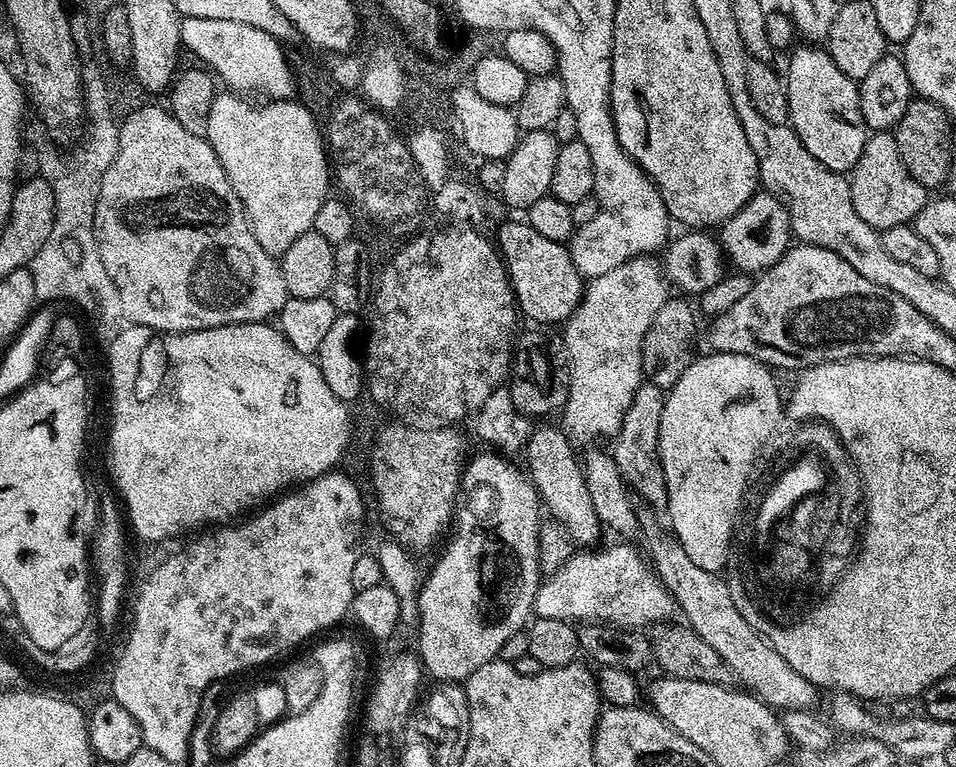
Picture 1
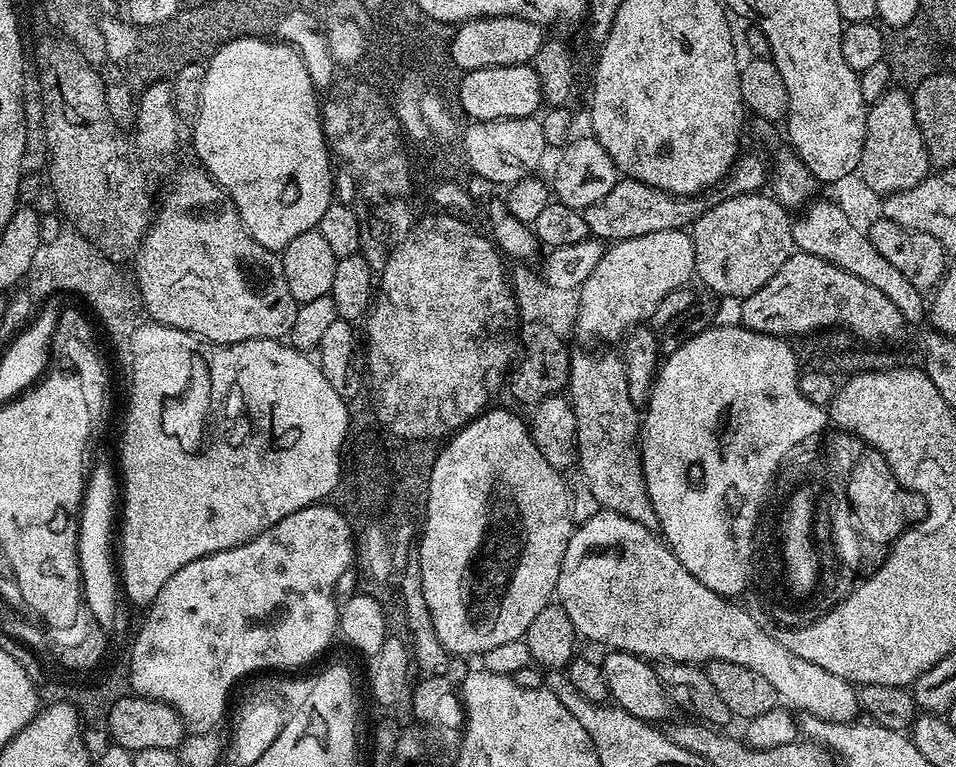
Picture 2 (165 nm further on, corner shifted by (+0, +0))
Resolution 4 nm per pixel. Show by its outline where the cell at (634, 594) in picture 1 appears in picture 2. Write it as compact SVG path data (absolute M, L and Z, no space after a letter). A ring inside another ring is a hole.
M601 510L598 514L594 514L594 518L590 518L590 522L582 522L573 531L570 542L566 546L566 554L562 558L562 570L558 574L554 596L566 610L566 614L570 614L570 622L574 622L577 633L583 639L585 636L586 639L593 640L596 644L605 644L605 649L617 652L633 652L635 656L643 656L649 662L673 660L674 662L697 666L707 666L712 660L734 662L741 666L750 667L755 673L762 674L771 683L777 697L785 705L795 709L797 713L817 716L826 722L842 722L843 724L851 724L861 715L860 697L857 689L848 680L838 678L838 674L830 674L826 670L822 670L822 666L814 666L814 662L806 662L806 658L798 658L795 647L783 644L778 638L770 638L770 634L766 634L766 630L762 630L762 626L758 626L758 622L754 622L754 618L750 618L747 607L740 605L739 608L736 602L733 602L729 597L714 594L714 590L702 586L702 582L698 582L698 578L694 578L694 574L690 574L690 570L686 570L682 566L682 562L678 562L678 558L673 554L672 549L664 543L663 539L653 529L642 526L622 514Z

